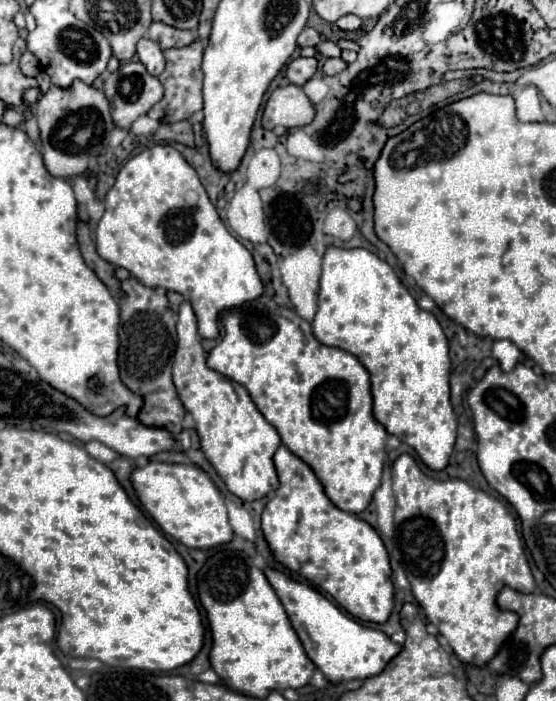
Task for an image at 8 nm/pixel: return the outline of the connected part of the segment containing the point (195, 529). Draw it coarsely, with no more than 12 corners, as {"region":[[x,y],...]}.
{"region":[[151,460],[135,496],[187,548],[233,538],[213,480]]}

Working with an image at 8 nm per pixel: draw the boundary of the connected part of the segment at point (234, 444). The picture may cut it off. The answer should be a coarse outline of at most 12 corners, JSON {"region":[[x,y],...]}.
{"region":[[179,306],[173,384],[205,458],[247,502],[279,486],[277,430],[207,368]]}

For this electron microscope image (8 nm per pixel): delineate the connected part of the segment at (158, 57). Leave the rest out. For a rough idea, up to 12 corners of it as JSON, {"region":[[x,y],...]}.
{"region":[[141,38],[137,56],[147,72],[159,76],[165,70],[163,50],[157,42]]}

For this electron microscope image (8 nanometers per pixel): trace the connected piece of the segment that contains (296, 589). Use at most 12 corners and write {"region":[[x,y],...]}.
{"region":[[265,570],[329,682],[375,676],[401,650],[315,588]]}

